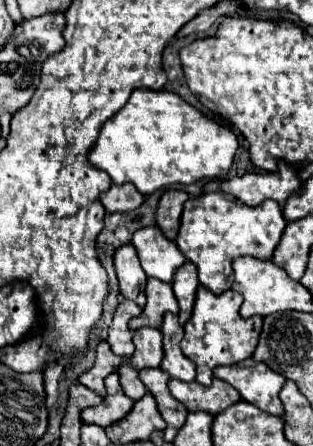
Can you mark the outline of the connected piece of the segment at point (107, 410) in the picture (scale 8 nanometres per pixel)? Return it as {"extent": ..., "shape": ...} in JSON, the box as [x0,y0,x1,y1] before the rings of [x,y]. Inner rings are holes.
{"extent":[82,374,134,426],"shape":[[[110,374],[106,378],[106,398],[100,406],[94,408],[86,408],[82,412],[82,422],[84,424],[96,424],[96,426],[110,426],[118,420],[122,420],[134,406],[134,402],[122,392],[120,384],[118,384],[118,374]]]}

